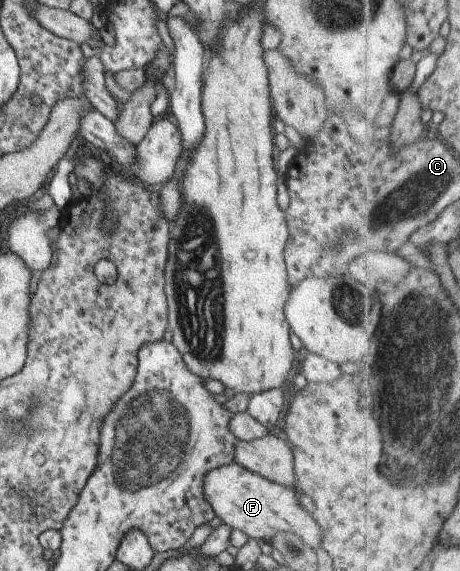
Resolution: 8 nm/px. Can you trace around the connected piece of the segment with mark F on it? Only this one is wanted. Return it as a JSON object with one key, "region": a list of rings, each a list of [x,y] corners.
{"region":[[[234,462],[209,470],[203,477],[203,495],[221,522],[244,532],[255,541],[270,540],[278,534],[292,532],[311,549],[323,541],[323,530],[318,528],[297,500],[295,488],[270,482]]]}

